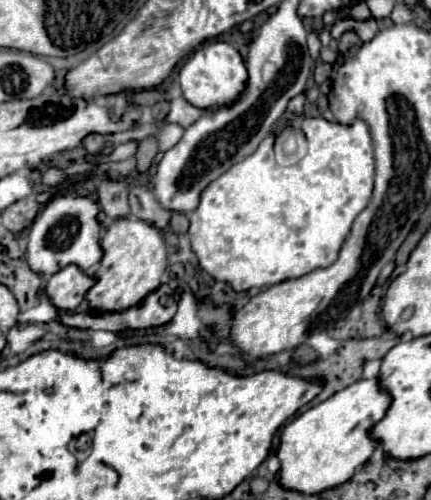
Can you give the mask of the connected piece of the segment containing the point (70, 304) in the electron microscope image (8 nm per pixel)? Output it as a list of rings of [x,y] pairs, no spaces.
[[[69,265],[55,273],[43,287],[49,303],[61,311],[75,311],[85,303],[87,291],[95,285],[95,277],[87,275],[77,265]]]

